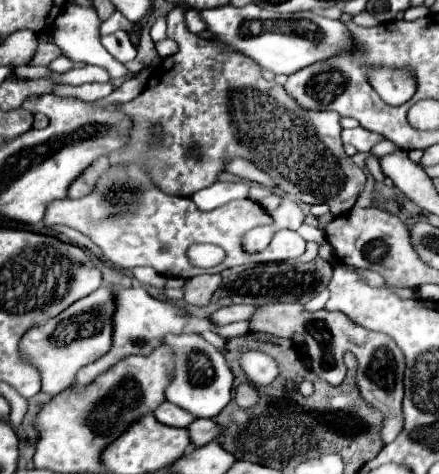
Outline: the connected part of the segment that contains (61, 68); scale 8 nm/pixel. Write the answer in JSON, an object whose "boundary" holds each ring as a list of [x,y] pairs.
{"boundary":[[[59,56],[59,58],[55,58],[55,60],[49,64],[49,68],[55,70],[55,72],[67,72],[67,70],[71,70],[71,68],[77,68],[77,66],[81,66],[81,64],[69,60],[67,56]]]}

